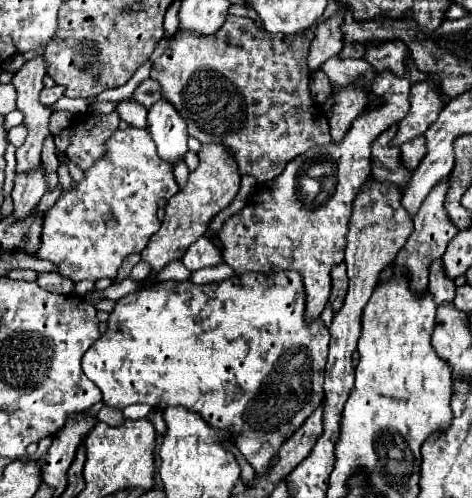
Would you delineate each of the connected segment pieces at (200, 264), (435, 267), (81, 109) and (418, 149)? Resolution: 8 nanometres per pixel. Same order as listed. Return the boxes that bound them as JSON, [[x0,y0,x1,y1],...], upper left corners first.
[[181,236,223,272],[429,260,455,306],[51,96,92,116],[401,136,425,170]]

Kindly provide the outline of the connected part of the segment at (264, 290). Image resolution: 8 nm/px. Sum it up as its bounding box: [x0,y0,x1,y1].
[83,272,329,476]

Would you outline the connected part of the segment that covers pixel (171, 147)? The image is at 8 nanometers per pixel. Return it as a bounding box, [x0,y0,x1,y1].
[149,100,189,168]

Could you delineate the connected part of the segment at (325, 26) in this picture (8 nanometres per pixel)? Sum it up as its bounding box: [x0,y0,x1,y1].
[307,12,343,72]

